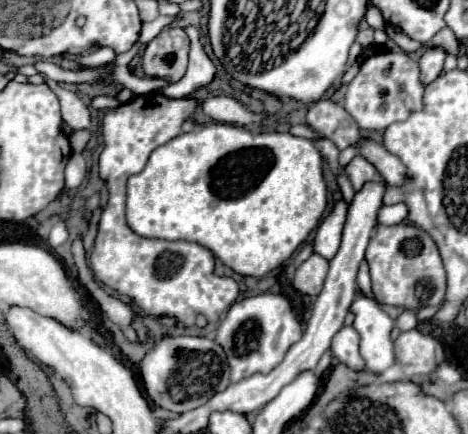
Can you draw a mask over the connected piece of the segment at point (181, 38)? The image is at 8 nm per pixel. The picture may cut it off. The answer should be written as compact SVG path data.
M163 29L149 45L141 59L143 73L165 81L179 81L187 71L189 37L183 29Z

